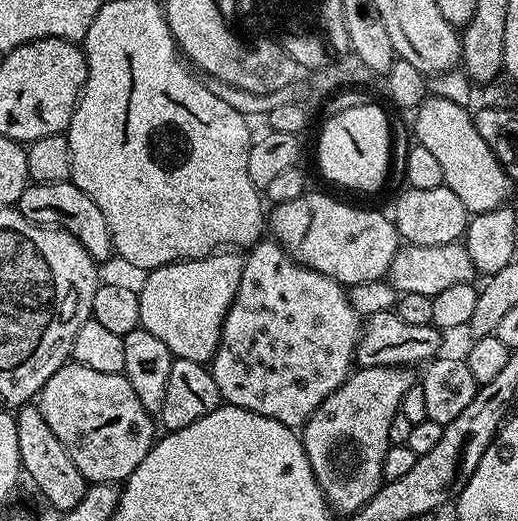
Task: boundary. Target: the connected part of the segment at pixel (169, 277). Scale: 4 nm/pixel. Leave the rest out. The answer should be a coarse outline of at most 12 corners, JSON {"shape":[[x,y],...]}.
{"shape":[[236,251],[139,286],[140,323],[173,358],[211,362],[242,279]]}

